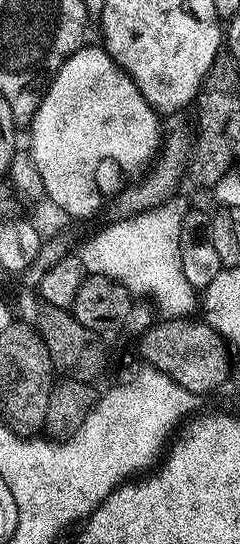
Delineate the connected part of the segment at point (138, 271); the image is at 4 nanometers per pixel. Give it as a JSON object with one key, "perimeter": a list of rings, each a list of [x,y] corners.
{"perimeter":[[[175,194],[170,197],[167,203],[160,204],[156,208],[147,208],[145,212],[123,215],[123,220],[118,220],[115,224],[100,229],[95,236],[88,237],[76,249],[76,255],[82,264],[83,273],[112,278],[123,284],[135,297],[153,298],[163,317],[189,317],[193,313],[190,311],[194,308],[196,290],[188,286],[188,280],[184,278],[184,270],[180,262],[180,230],[184,218],[191,210],[192,204],[189,204],[181,194]]]}

